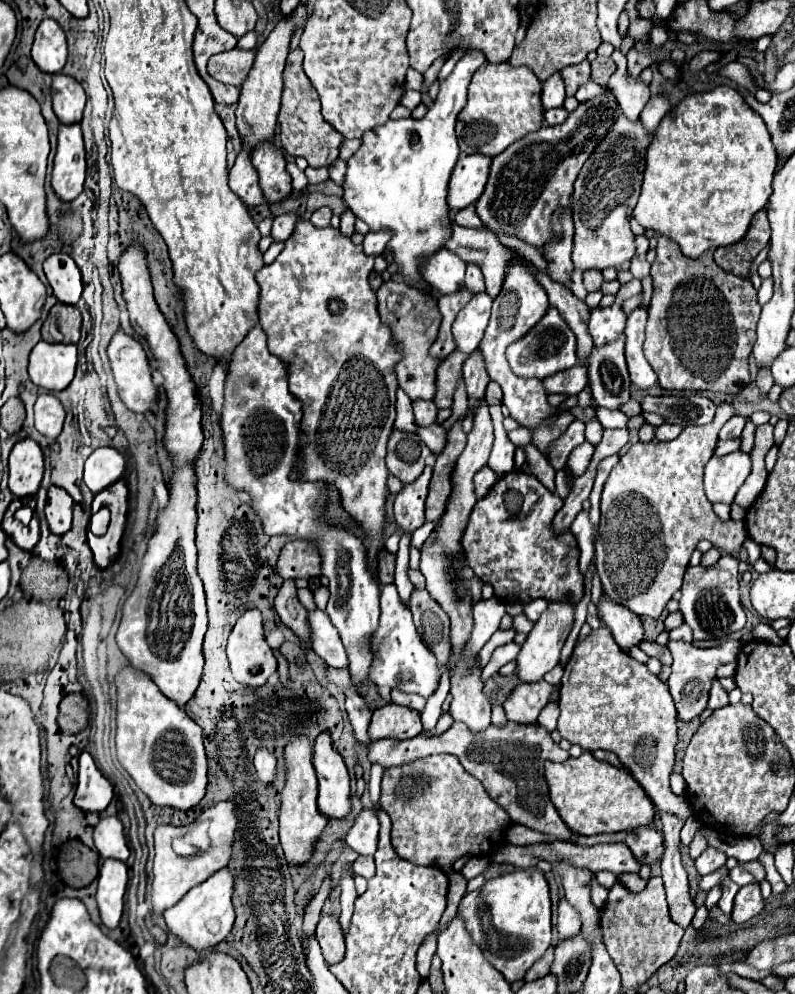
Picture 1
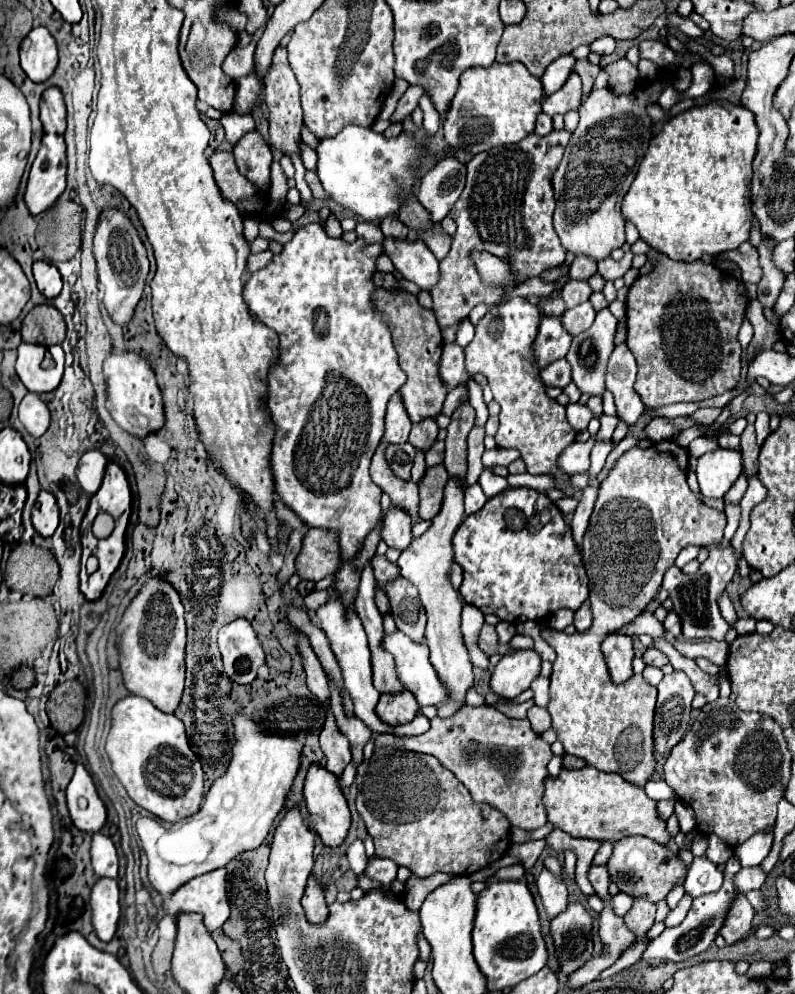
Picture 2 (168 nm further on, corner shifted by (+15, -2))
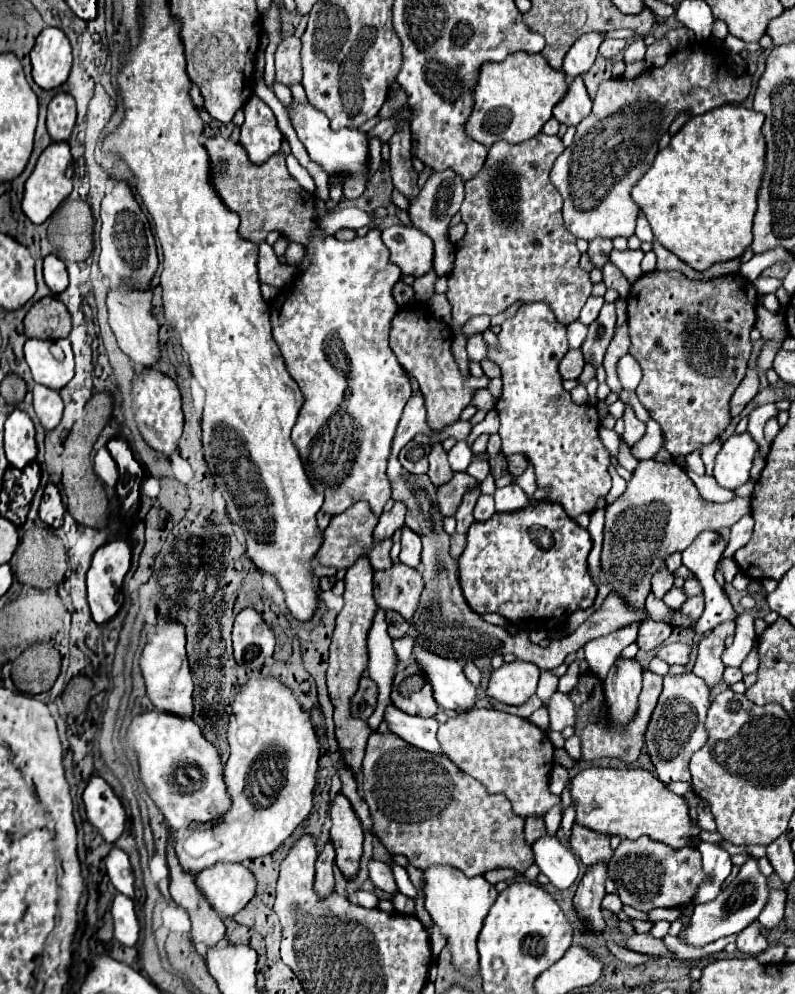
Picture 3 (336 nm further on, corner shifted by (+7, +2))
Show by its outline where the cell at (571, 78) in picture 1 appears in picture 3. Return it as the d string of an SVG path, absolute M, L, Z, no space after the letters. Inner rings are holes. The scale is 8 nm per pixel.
M576 77L562 101L554 107L554 117L564 125L578 125L592 111L592 99L586 93L582 77Z

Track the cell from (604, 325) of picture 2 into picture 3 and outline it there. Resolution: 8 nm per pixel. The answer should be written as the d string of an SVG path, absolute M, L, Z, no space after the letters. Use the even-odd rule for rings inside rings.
M604 303L598 319L594 323L588 325L588 335L580 347L586 363L600 367L604 353L614 337L614 329L616 329L616 309L614 303Z

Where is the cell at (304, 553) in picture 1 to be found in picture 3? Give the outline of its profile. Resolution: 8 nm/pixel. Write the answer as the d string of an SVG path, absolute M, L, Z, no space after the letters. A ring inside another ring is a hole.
M364 501L352 505L350 509L346 509L340 515L334 515L332 521L330 521L330 525L324 531L324 543L318 549L318 553L316 553L316 559L320 561L320 565L324 565L324 567L336 567L336 569L348 569L348 567L354 565L354 561L360 555L368 555L370 563L372 563L372 567L376 571L392 567L392 559L390 559L392 541L388 539L384 543L376 543L372 539L372 529L374 529L376 523L378 523L378 519L372 515L368 503L364 503Z

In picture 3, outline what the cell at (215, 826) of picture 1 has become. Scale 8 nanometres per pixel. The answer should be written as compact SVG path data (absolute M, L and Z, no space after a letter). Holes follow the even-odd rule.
M252 677L232 703L228 725L230 759L224 767L224 783L230 795L230 809L214 822L188 827L188 833L174 841L180 867L188 873L200 873L216 863L242 863L272 853L310 813L312 789L318 769L318 739L310 717L302 711L292 691L274 677Z

